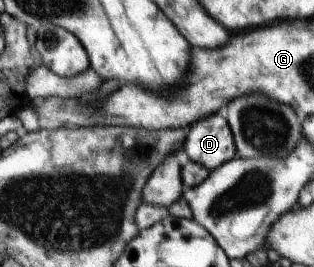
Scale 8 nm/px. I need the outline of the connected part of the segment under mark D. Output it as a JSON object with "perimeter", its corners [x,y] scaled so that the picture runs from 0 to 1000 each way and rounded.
{"perimeter":[[[710,419],[624,453],[583,536],[605,603],[666,644],[755,584],[745,513]]]}

